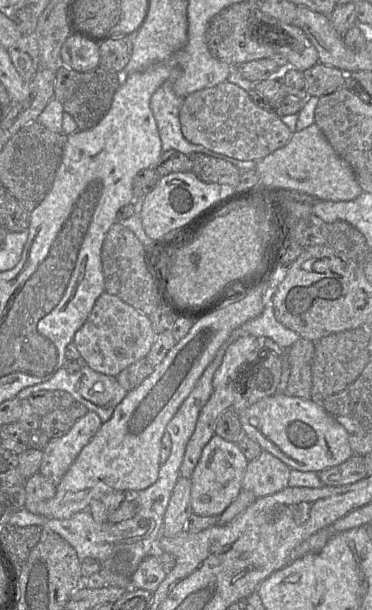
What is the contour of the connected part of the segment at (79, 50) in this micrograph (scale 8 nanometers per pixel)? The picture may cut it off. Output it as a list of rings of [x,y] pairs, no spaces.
[[[70,33],[61,47],[60,61],[62,65],[77,72],[92,71],[100,66],[100,47]]]

